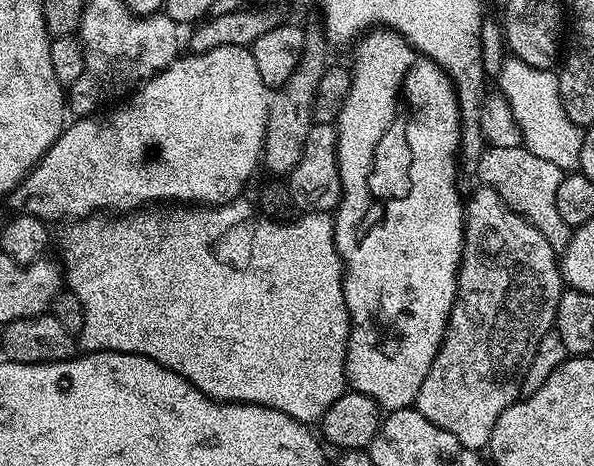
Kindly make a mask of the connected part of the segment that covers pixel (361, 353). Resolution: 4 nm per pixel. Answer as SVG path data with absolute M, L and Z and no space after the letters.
M373 27L363 34L355 42L356 48L356 62L350 65L352 71L352 82L350 83L350 91L346 97L346 103L342 107L342 111L336 116L334 122L336 126L336 153L338 155L338 165L340 167L340 182L342 183L342 193L340 195L340 203L334 210L334 220L331 222L334 227L334 239L336 240L336 250L340 256L340 261L344 265L344 294L346 295L346 307L348 314L352 320L352 330L348 336L348 354L344 360L344 375L347 384L351 386L355 392L362 395L368 395L370 399L374 399L376 404L380 406L381 410L391 411L393 409L407 409L415 402L418 391L422 387L422 383L426 379L426 375L430 371L434 359L440 350L440 344L444 342L444 334L448 332L448 317L452 314L452 309L456 306L456 281L460 277L460 257L464 254L464 222L466 220L466 205L462 200L460 201L460 193L456 190L456 157L458 161L458 154L462 149L462 120L460 113L460 103L457 92L453 86L452 78L444 69L436 64L434 60L429 58L426 54L413 48L411 42L407 40L402 34L397 33L391 28Z

